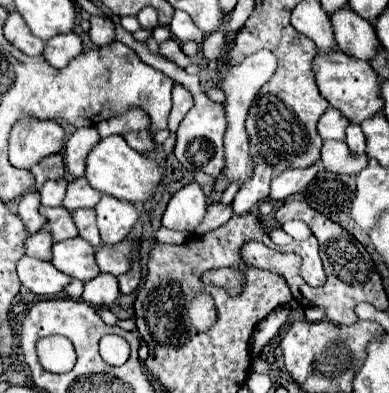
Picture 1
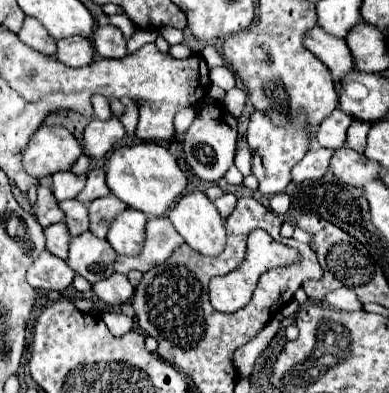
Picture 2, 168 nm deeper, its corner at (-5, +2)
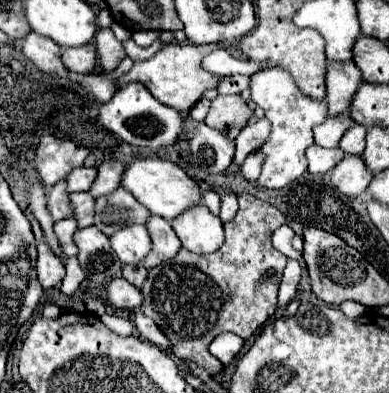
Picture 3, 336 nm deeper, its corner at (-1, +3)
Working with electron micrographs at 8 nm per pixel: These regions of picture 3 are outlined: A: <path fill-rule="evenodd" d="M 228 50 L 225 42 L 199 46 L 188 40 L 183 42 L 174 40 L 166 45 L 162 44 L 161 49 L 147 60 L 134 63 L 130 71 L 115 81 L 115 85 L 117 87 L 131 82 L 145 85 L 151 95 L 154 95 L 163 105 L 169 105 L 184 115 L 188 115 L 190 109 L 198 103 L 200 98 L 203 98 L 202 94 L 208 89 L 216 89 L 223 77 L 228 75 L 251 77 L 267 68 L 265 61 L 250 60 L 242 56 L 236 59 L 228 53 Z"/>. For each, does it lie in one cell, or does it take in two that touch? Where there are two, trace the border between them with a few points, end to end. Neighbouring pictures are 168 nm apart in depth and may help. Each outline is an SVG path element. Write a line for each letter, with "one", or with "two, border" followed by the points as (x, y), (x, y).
A: two, border (226, 47), (211, 50), (201, 61), (201, 65), (207, 71), (223, 76)

